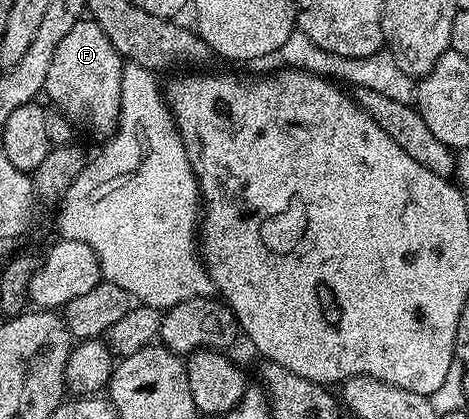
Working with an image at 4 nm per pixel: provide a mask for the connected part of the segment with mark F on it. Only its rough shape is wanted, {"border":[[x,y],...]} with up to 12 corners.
{"border":[[92,19],[63,35],[44,96],[74,126],[117,131],[125,61]]}

